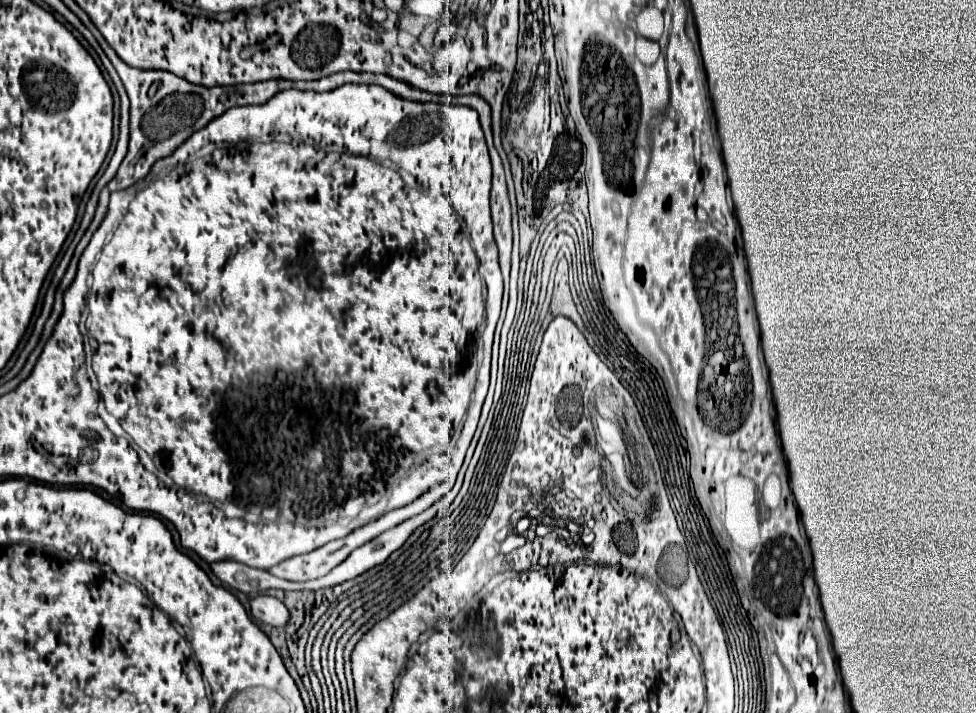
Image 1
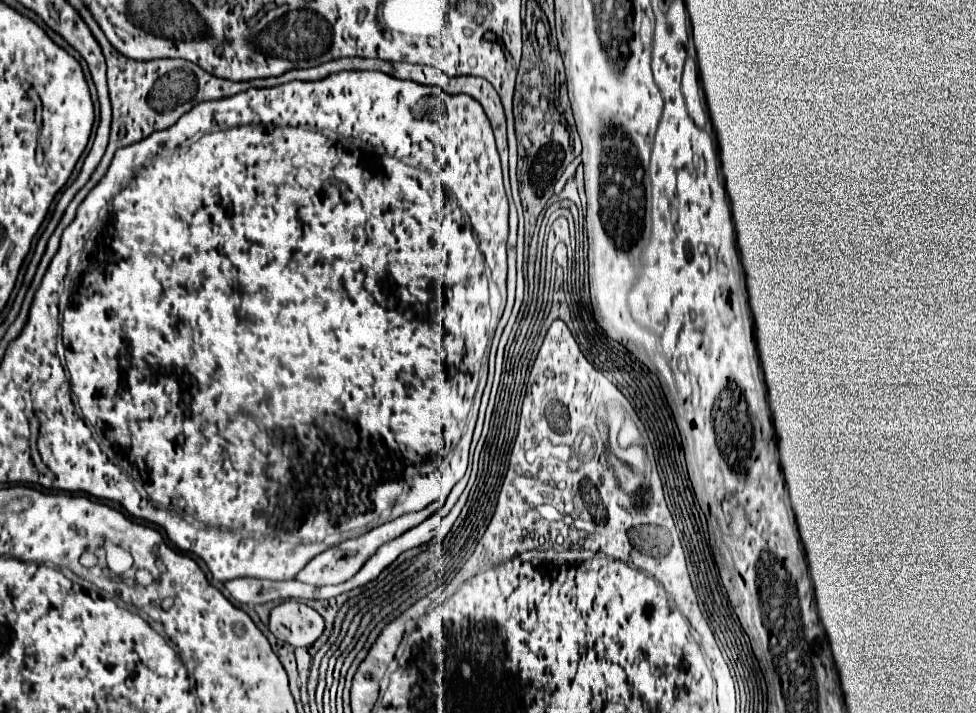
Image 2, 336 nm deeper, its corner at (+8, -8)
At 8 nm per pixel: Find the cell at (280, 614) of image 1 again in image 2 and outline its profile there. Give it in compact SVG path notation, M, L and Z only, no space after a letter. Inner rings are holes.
M284 601L270 611L268 629L292 647L306 647L322 635L324 619L306 603Z

